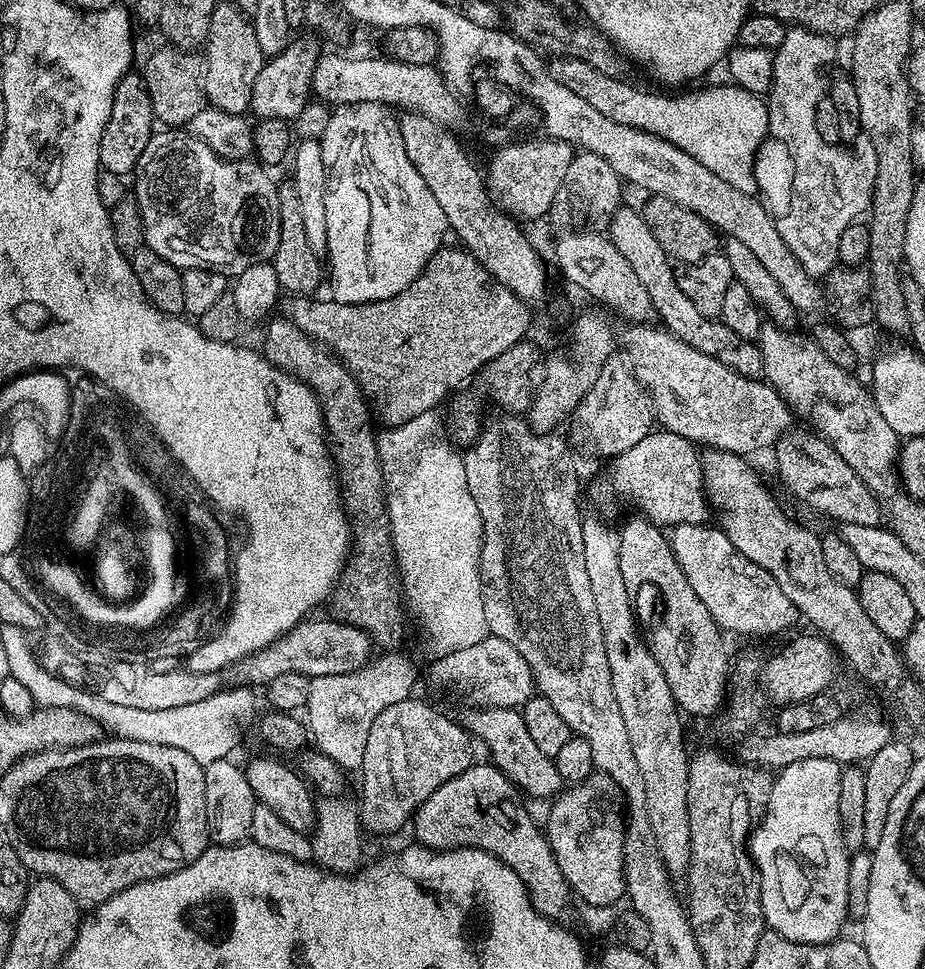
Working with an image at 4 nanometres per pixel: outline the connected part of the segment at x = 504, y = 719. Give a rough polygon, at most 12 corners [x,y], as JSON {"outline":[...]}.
{"outline":[[476,706],[462,723],[528,798],[562,781],[515,708]]}

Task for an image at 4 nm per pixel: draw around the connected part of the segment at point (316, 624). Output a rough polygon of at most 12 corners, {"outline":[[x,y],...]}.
{"outline":[[303,620],[227,669],[229,685],[327,678],[373,659],[341,620]]}

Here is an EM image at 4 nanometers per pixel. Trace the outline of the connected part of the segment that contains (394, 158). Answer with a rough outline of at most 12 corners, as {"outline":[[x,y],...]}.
{"outline":[[382,104],[319,139],[330,296],[393,300],[446,214]]}

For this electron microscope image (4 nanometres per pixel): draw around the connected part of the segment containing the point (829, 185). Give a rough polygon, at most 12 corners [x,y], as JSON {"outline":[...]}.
{"outline":[[829,37],[775,50],[756,190],[806,274],[871,209],[878,154],[822,142]]}

